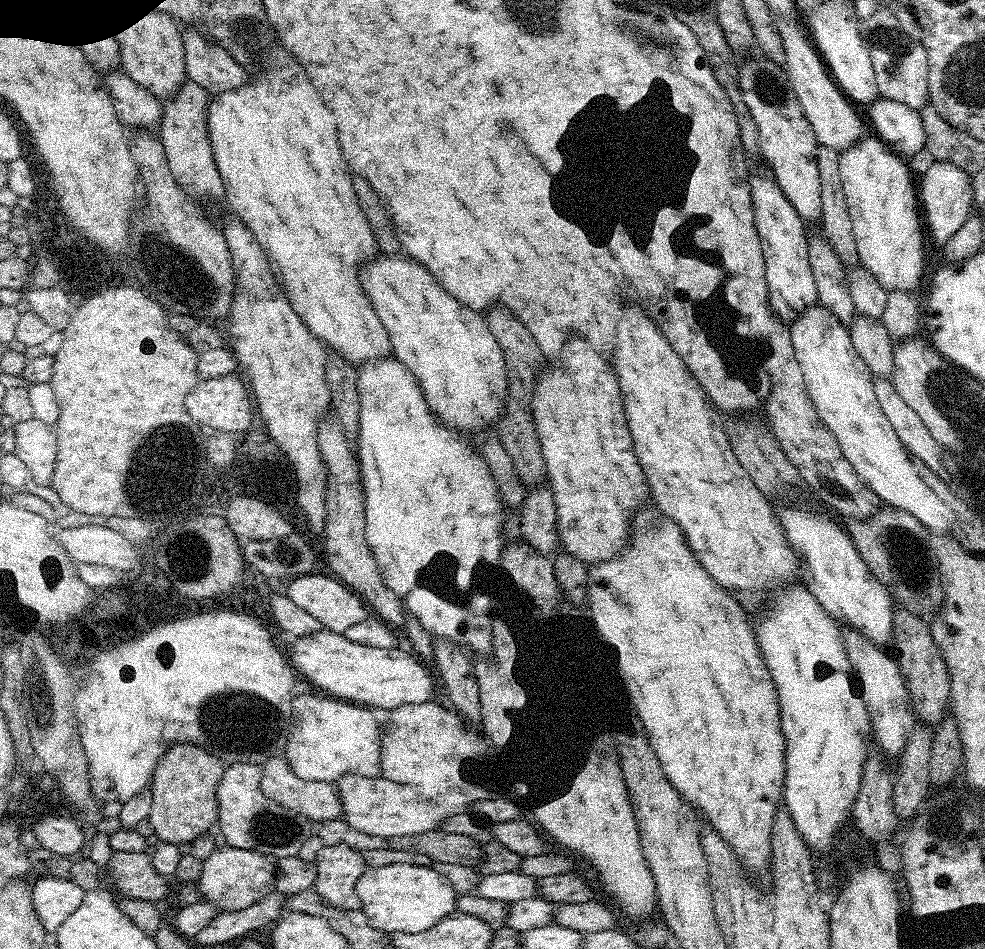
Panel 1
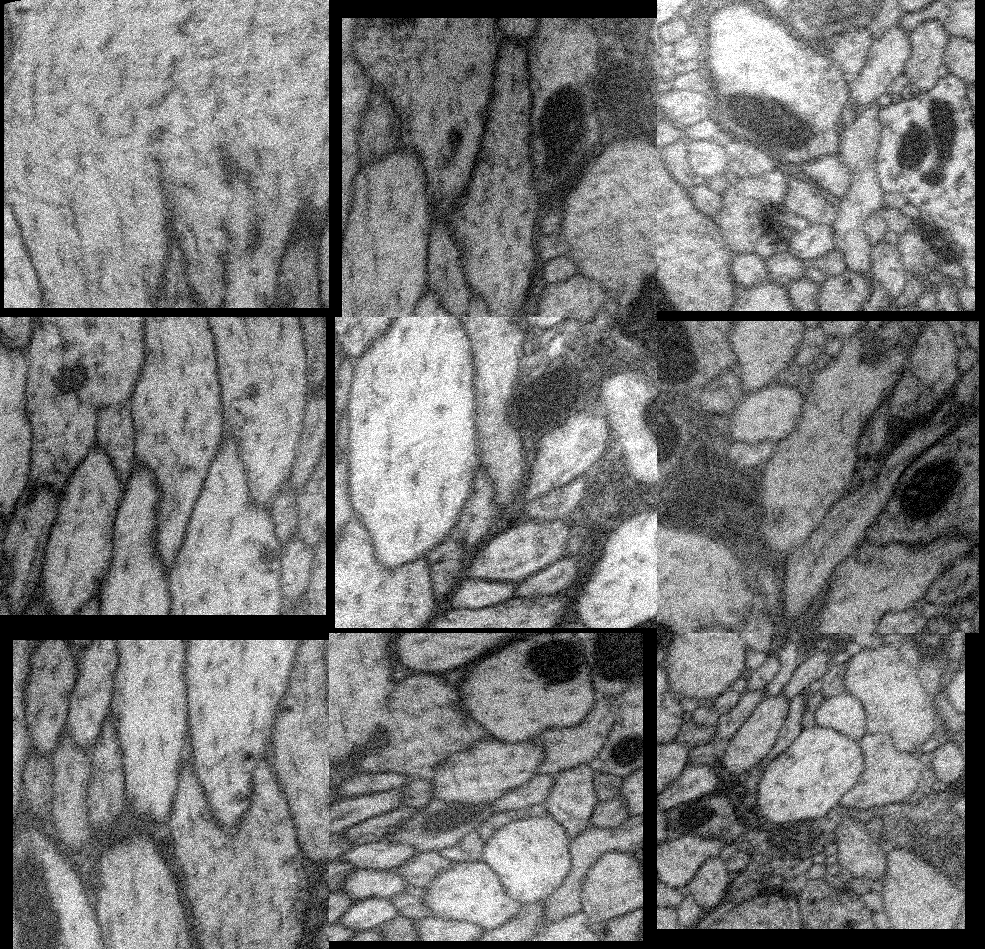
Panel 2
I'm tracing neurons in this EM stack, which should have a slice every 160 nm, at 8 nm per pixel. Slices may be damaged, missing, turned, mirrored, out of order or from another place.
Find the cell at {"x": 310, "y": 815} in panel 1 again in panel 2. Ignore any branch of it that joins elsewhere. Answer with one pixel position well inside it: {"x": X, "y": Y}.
{"x": 562, "y": 748}

